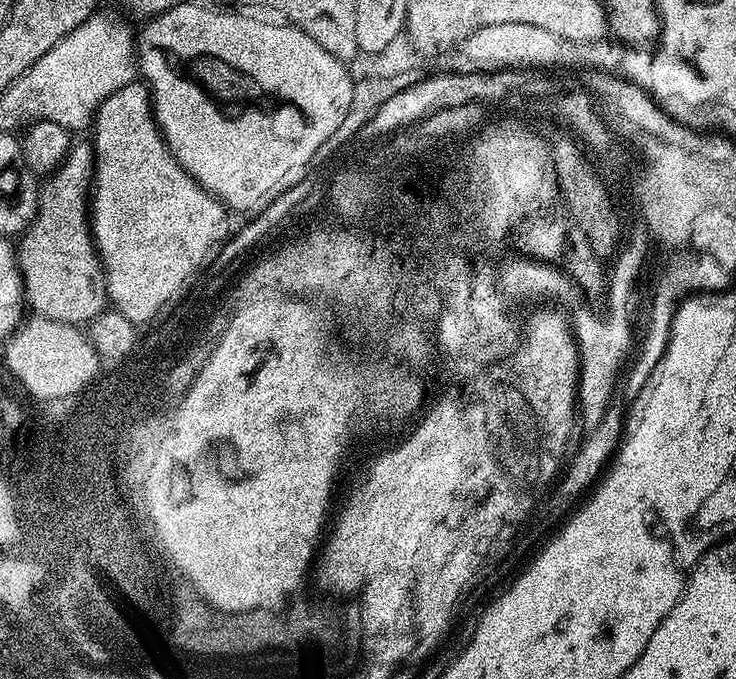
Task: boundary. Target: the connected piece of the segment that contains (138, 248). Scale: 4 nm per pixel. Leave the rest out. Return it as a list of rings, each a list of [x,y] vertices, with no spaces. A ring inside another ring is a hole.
[[[133,82],[127,84],[122,90],[110,94],[110,98],[106,98],[106,102],[102,102],[102,106],[96,112],[95,132],[96,175],[90,188],[90,227],[92,229],[92,238],[96,241],[96,250],[100,253],[104,266],[104,274],[108,282],[108,298],[114,305],[115,311],[121,312],[126,318],[130,318],[133,324],[143,326],[146,323],[147,325],[162,310],[162,302],[165,301],[165,297],[174,294],[174,289],[180,283],[180,280],[184,279],[188,272],[192,271],[192,267],[204,256],[205,249],[212,244],[212,241],[216,240],[217,235],[221,232],[221,224],[219,223],[220,201],[212,193],[207,192],[172,156],[168,144],[160,134],[160,129],[156,126],[152,98],[147,84]]]

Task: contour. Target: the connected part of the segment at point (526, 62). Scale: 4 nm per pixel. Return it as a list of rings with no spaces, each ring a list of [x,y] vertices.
[[[500,23],[498,26],[482,27],[463,41],[463,48],[470,59],[484,62],[485,67],[499,69],[574,64],[586,52],[586,46],[578,43],[577,38],[551,33],[533,23]]]

